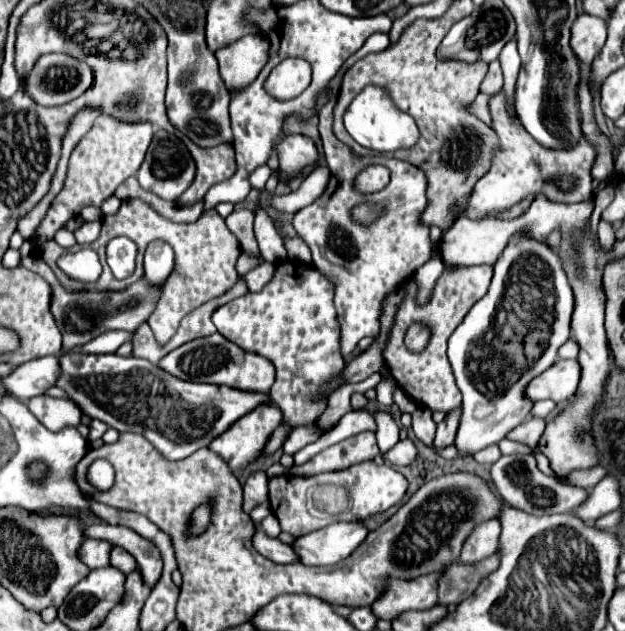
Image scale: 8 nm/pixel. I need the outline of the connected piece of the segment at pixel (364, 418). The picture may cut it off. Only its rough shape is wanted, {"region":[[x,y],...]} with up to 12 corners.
{"region":[[365,410],[347,412],[331,430],[299,450],[295,464],[305,464],[321,450],[363,430],[375,430]]}

